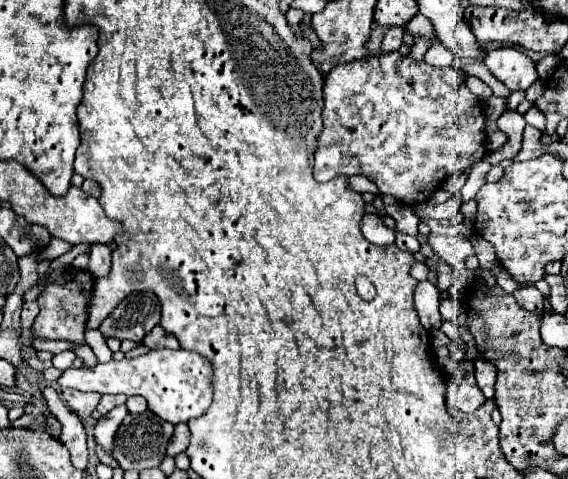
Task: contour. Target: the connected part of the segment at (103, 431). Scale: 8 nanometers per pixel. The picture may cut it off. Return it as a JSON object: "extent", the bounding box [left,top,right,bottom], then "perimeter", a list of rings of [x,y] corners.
{"extent":[95,405,129,455],"perimeter":[[[119,405],[109,415],[105,415],[103,419],[99,419],[97,425],[95,425],[95,439],[105,449],[107,455],[113,455],[113,437],[115,437],[117,429],[119,429],[119,425],[125,419],[127,413],[129,413],[127,407]]]}

